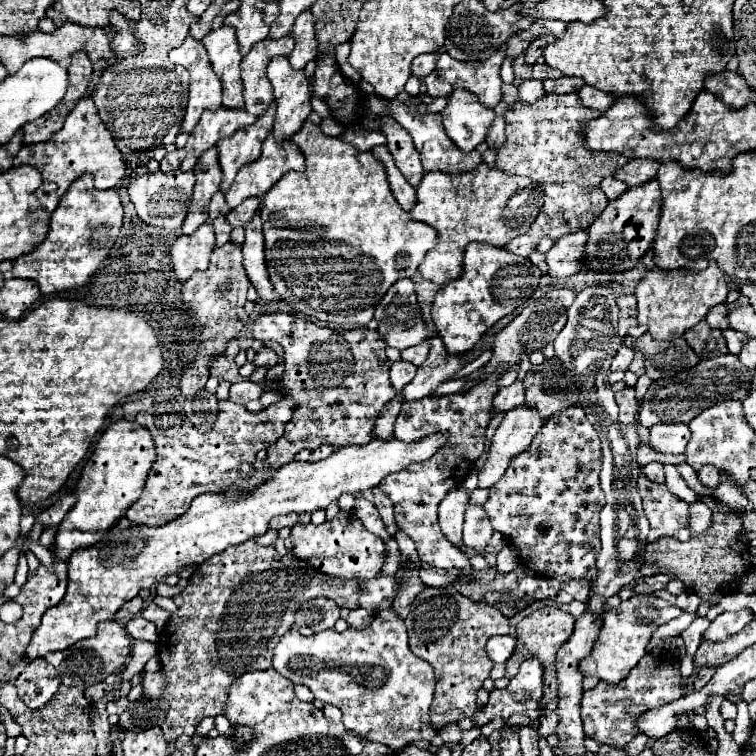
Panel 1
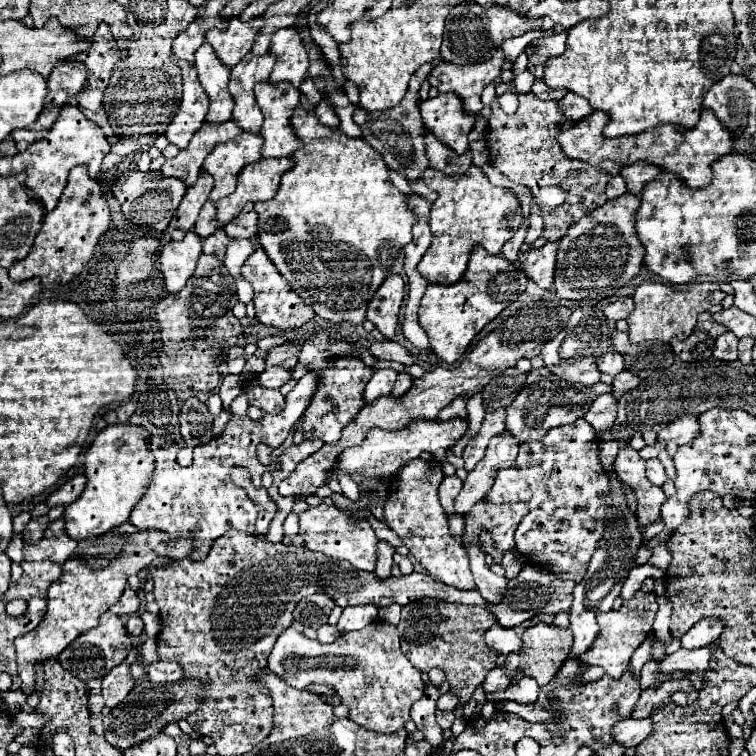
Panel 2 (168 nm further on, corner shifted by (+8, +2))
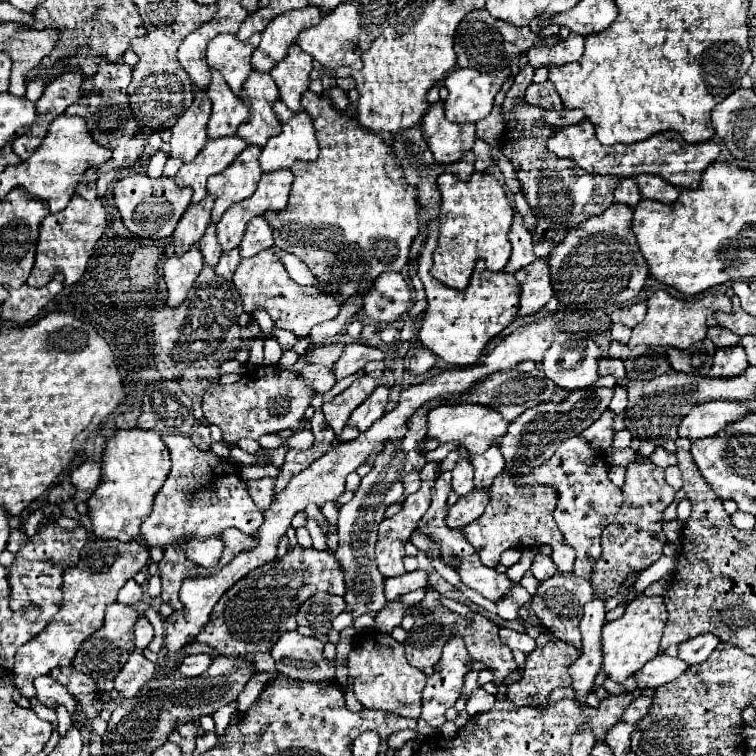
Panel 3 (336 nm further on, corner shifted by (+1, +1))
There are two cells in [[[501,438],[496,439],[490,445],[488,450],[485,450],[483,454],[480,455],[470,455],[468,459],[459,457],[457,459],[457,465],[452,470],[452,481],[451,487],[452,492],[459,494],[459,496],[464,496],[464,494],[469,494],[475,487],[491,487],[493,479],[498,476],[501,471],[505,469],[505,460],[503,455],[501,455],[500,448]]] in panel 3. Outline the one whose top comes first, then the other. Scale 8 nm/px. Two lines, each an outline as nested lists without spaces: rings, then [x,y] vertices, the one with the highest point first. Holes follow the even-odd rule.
[[[501,438],[496,439],[490,445],[488,450],[485,450],[483,454],[480,455],[470,455],[469,459],[474,468],[474,486],[477,488],[491,487],[493,479],[498,476],[501,471],[505,469],[505,460],[503,455],[501,455],[500,448]]]
[[[459,457],[457,459],[457,465],[452,470],[451,487],[452,492],[459,496],[469,494],[475,488],[474,468],[469,458]]]

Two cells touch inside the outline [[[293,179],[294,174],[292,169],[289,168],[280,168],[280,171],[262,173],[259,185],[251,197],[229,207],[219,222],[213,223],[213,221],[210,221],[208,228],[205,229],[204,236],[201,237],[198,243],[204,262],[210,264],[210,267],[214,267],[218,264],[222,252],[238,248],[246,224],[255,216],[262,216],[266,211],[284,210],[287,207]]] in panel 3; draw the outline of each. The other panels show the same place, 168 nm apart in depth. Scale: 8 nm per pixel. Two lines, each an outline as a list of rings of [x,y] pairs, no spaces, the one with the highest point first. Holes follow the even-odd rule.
[[[280,168],[280,171],[265,172],[262,173],[261,179],[259,180],[259,185],[251,197],[233,204],[229,207],[227,211],[222,216],[222,220],[216,222],[216,236],[217,241],[220,244],[222,250],[232,251],[232,249],[238,248],[239,243],[241,243],[242,236],[245,232],[246,224],[255,216],[262,216],[266,211],[281,211],[287,207],[289,193],[291,190],[292,182],[294,179],[294,174],[292,169]]]
[[[210,221],[208,228],[205,229],[204,236],[199,240],[198,247],[206,264],[210,264],[210,267],[218,264],[224,250],[217,241],[216,223],[213,223],[213,221]]]

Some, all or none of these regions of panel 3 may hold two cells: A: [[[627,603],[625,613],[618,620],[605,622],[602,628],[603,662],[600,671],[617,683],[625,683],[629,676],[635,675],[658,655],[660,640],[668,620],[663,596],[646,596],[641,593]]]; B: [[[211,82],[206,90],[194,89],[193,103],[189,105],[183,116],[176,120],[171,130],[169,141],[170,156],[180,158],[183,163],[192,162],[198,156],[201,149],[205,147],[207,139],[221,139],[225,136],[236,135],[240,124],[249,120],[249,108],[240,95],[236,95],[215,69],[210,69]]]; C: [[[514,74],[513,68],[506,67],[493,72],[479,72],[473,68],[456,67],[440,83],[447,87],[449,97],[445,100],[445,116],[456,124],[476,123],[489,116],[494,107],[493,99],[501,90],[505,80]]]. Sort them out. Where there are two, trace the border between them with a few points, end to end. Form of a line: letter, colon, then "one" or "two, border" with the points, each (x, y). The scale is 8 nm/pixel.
A: one
B: two, border (205, 90), (211, 104), (205, 128), (208, 138)
C: one

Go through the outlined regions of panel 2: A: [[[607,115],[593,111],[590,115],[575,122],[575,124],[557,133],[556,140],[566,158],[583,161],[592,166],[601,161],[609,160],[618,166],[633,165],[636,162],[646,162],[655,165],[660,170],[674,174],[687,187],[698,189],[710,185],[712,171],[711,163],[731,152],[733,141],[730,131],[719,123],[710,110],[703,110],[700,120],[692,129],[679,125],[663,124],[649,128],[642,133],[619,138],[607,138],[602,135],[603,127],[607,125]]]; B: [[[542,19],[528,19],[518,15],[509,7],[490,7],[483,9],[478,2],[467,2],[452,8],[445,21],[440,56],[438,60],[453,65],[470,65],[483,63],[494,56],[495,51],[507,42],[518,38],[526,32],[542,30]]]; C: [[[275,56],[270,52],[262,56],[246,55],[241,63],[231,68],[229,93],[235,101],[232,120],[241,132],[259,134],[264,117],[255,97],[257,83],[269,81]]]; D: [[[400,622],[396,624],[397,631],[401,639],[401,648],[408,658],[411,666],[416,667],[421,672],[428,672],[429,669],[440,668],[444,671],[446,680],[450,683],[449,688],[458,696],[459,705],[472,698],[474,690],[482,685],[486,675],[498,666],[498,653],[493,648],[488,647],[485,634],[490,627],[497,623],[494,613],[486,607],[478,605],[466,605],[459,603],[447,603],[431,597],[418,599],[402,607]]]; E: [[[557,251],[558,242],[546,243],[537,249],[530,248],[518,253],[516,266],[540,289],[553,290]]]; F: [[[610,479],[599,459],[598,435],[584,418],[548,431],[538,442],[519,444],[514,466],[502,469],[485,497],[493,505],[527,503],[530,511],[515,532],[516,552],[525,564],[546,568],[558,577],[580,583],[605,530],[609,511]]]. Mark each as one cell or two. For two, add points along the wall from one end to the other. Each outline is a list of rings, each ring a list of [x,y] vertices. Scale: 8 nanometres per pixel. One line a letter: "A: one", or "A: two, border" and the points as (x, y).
A: one
B: one
C: one
D: one
E: one
F: one

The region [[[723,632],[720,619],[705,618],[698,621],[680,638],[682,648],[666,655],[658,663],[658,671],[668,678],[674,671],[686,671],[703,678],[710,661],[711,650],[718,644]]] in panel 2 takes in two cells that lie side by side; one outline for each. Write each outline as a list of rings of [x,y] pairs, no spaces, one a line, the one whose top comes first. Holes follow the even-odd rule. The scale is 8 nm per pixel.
[[[705,618],[691,626],[680,638],[680,643],[686,650],[700,649],[718,642],[722,632],[723,623],[720,619]]]
[[[715,642],[707,647],[693,650],[678,649],[676,653],[666,655],[665,658],[661,659],[658,663],[658,671],[668,678],[674,671],[692,672],[703,678],[710,661],[711,650],[717,644],[718,642]]]

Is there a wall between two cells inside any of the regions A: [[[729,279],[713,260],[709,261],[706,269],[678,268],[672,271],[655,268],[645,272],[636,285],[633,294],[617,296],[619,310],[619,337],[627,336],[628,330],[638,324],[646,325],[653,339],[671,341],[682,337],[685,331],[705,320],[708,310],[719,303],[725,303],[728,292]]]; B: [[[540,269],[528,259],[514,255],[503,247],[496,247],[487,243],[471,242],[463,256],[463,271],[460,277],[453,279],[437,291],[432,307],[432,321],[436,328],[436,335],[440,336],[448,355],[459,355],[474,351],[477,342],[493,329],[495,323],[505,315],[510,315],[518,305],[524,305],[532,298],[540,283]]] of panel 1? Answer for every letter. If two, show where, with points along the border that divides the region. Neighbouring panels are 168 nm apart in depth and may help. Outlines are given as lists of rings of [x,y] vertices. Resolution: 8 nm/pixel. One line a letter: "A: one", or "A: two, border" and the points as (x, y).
A: two, border (633, 293), (636, 299), (635, 318), (638, 323)
B: one

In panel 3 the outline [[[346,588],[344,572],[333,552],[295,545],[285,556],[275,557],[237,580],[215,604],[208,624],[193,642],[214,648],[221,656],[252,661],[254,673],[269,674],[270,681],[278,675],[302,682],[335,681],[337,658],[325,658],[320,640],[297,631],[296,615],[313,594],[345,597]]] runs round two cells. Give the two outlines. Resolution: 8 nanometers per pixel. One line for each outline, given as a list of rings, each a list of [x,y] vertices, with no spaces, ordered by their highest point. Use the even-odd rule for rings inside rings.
[[[295,545],[285,556],[275,557],[237,580],[215,604],[208,624],[193,642],[214,648],[221,656],[252,661],[255,674],[269,674],[273,681],[279,672],[271,649],[283,634],[297,631],[296,615],[301,604],[316,593],[345,597],[346,588],[344,572],[333,552]]]
[[[289,631],[275,642],[271,656],[279,675],[302,682],[335,681],[337,658],[325,658],[323,647],[312,635]]]

